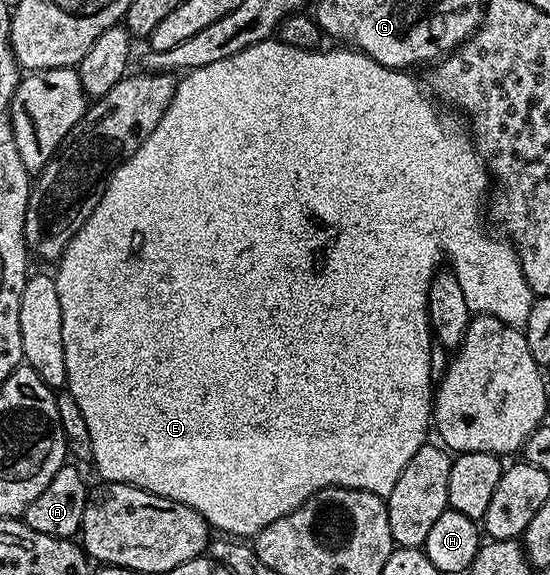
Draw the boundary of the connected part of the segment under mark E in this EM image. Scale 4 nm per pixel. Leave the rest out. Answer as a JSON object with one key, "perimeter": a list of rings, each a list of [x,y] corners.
{"perimeter":[[[272,39],[257,43],[253,47],[245,47],[245,51],[237,51],[237,55],[229,55],[229,59],[209,63],[209,67],[190,70],[184,76],[187,78],[176,84],[173,99],[165,115],[161,115],[161,123],[157,123],[153,135],[149,135],[149,139],[141,143],[141,147],[127,162],[115,168],[114,175],[107,180],[107,188],[99,197],[93,215],[89,215],[81,231],[73,235],[69,247],[57,262],[59,270],[54,270],[53,273],[57,283],[57,295],[61,295],[61,343],[65,343],[65,371],[67,372],[65,389],[77,401],[81,415],[85,417],[89,440],[92,444],[90,460],[95,461],[96,471],[103,476],[100,478],[104,482],[125,483],[149,491],[153,495],[168,497],[177,503],[185,503],[185,507],[193,507],[193,511],[200,513],[212,530],[223,535],[230,535],[235,539],[254,538],[255,534],[269,527],[269,523],[288,517],[297,507],[301,507],[303,501],[309,500],[317,491],[332,489],[334,485],[346,489],[369,491],[384,499],[393,491],[393,483],[397,483],[409,459],[413,459],[413,455],[417,455],[419,448],[428,440],[427,429],[429,433],[429,426],[433,421],[433,381],[431,385],[433,338],[427,314],[427,296],[431,279],[437,272],[435,264],[438,263],[442,253],[451,260],[450,272],[457,275],[457,283],[461,283],[461,291],[465,291],[465,303],[469,303],[472,314],[488,313],[501,319],[506,325],[523,327],[529,319],[533,300],[531,288],[523,274],[523,265],[519,261],[519,254],[516,253],[514,245],[502,236],[494,237],[483,226],[485,198],[489,193],[489,174],[482,157],[476,150],[468,126],[464,122],[462,125],[458,121],[460,120],[458,116],[455,118],[447,113],[439,113],[440,106],[428,96],[425,89],[423,94],[422,87],[410,77],[412,75],[410,72],[385,67],[366,53],[351,47],[327,48],[302,49],[286,45],[281,40]]]}

